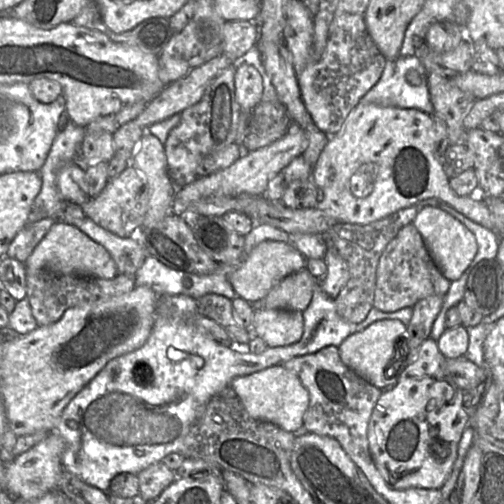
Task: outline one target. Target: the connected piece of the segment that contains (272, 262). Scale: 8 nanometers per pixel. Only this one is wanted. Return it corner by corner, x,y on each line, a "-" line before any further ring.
266,240
255,246
230,281
235,292
250,303
263,299
284,277
306,267
304,256
290,242

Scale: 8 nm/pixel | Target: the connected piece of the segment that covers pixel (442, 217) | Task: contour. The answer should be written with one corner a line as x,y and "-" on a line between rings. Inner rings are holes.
424,206
419,210
413,224
422,236
435,265
451,282
459,279
477,253
477,241
463,224
439,207

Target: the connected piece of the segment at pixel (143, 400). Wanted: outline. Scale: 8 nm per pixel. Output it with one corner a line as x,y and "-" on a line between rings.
316,283
311,303
303,311
304,332
301,339
289,346
268,347
260,354
220,343
204,334
187,319
157,317
148,340
141,348
110,360
64,408
55,428
55,432
65,441
62,454
64,470
76,475
85,483
108,492
111,480
116,475
137,475
150,465
163,461
171,453
183,454
185,437
200,410
212,396
231,386
234,378
282,364
294,357
318,352
330,345
339,347
347,337
379,320
397,319
408,326
412,316
412,307
383,312
373,306
362,322
348,322
338,314
335,301
325,293
321,283

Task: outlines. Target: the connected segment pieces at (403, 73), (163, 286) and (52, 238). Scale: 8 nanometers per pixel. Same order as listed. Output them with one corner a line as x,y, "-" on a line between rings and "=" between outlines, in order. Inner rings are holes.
416,54
386,59
380,79
359,103
415,108
434,115
426,71
-
412,70
420,74
420,85
411,84
407,80
407,74
=
149,253
135,277
136,286
151,287
158,295
189,295
190,281
186,280
186,274
166,266
=
57,221
24,262
26,276
40,275
45,271
56,275
77,275
102,279
117,276
117,266
109,252
76,226

